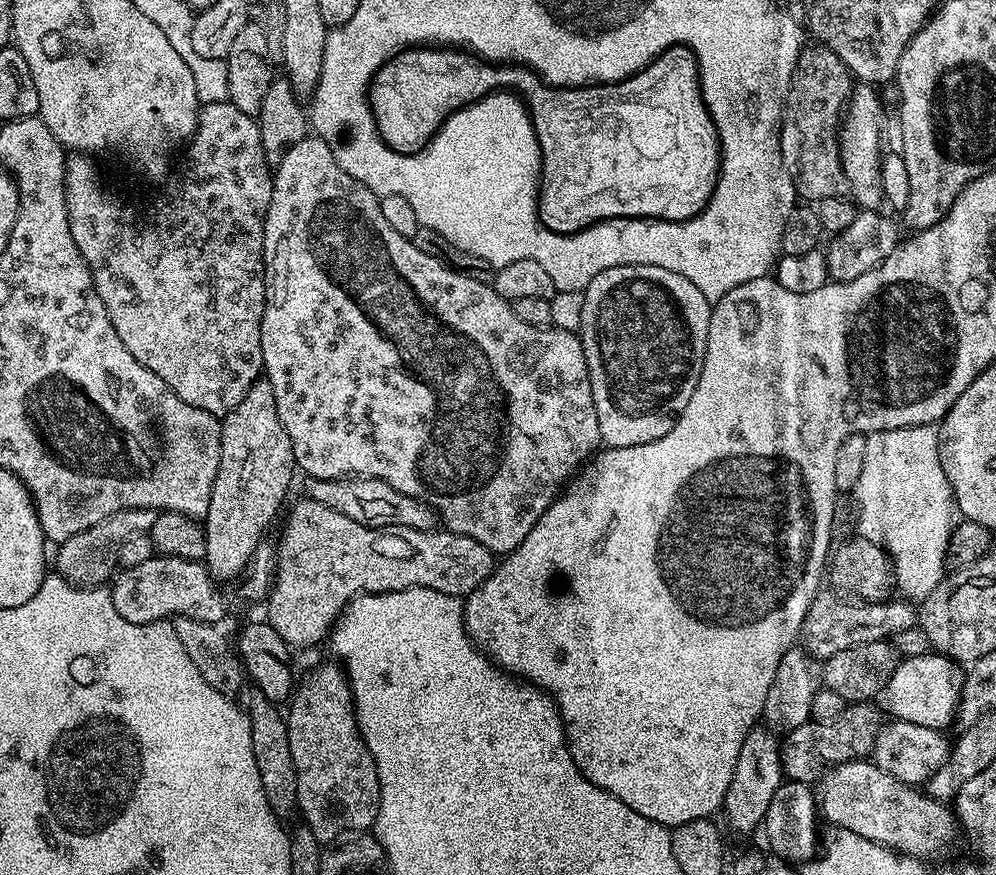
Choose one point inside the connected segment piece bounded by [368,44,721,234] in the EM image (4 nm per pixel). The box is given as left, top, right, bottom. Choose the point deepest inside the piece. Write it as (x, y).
(645, 147)

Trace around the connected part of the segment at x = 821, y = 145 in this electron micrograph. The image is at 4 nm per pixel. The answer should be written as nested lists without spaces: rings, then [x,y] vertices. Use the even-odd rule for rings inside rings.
[[[816,42],[811,46],[805,46],[796,59],[792,81],[788,87],[788,93],[784,99],[784,113],[780,119],[780,149],[782,150],[782,162],[786,174],[790,174],[790,182],[794,182],[794,190],[797,197],[815,202],[822,198],[851,197],[852,187],[846,178],[846,170],[842,166],[840,157],[840,125],[846,111],[846,105],[852,99],[854,77],[848,67],[834,54],[834,50],[824,47]]]

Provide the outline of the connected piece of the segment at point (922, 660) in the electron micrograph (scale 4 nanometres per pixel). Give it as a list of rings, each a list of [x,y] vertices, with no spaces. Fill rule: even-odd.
[[[932,650],[918,657],[903,657],[879,694],[879,707],[887,715],[889,712],[892,720],[914,722],[914,726],[937,730],[947,729],[947,724],[951,725],[956,719],[964,673],[965,669],[951,657]]]

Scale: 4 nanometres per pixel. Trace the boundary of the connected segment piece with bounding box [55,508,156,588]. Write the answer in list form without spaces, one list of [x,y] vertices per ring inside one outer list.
[[[131,508],[125,512],[115,512],[110,518],[90,526],[90,530],[82,530],[82,534],[74,534],[74,538],[65,540],[55,549],[55,571],[66,582],[76,588],[99,588],[111,581],[118,568],[118,546],[130,534],[149,532],[154,526],[156,512],[151,508]]]

